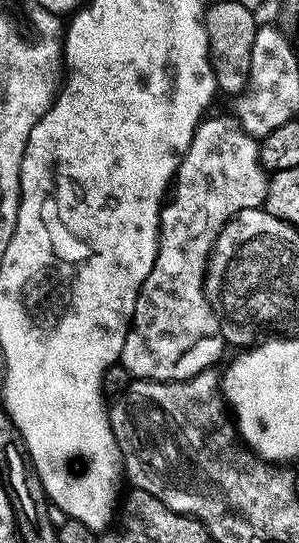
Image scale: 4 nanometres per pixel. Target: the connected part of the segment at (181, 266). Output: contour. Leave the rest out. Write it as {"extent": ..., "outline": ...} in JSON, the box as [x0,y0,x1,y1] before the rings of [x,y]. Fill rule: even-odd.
{"extent":[120,113,268,382],"outline":[[[229,113],[227,114],[218,114],[215,118],[213,116],[207,116],[203,118],[201,124],[196,128],[196,132],[192,136],[192,144],[188,148],[186,155],[182,158],[182,163],[178,169],[178,176],[176,185],[172,190],[172,197],[162,207],[160,228],[158,229],[158,255],[152,264],[152,272],[148,272],[148,280],[144,280],[144,284],[138,293],[136,308],[134,309],[134,319],[130,321],[130,330],[126,333],[124,348],[122,349],[120,359],[120,364],[124,368],[128,368],[128,372],[135,379],[149,380],[151,382],[183,382],[200,372],[211,369],[215,365],[214,361],[221,356],[222,348],[224,349],[222,322],[216,316],[216,312],[206,295],[207,262],[210,259],[210,251],[214,248],[214,241],[218,239],[224,227],[236,218],[241,210],[257,210],[265,203],[266,184],[268,181],[268,171],[263,168],[262,161],[260,160],[260,152],[258,151],[260,145],[259,139],[253,138],[239,124],[237,117],[231,116]]]}

